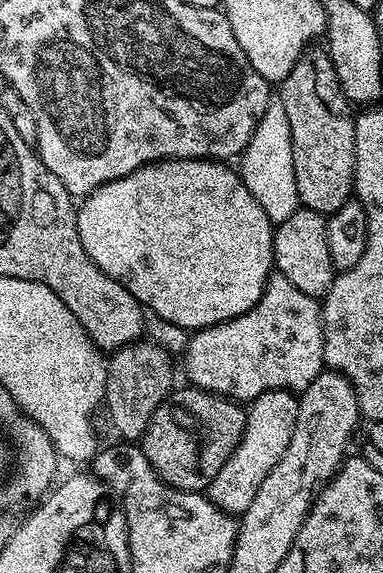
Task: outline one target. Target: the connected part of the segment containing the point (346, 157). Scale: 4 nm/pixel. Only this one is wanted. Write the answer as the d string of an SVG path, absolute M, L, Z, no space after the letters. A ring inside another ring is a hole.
M309 46L279 84L278 98L290 121L294 176L300 207L329 216L353 198L356 181L356 115L344 96L332 58L323 46Z

